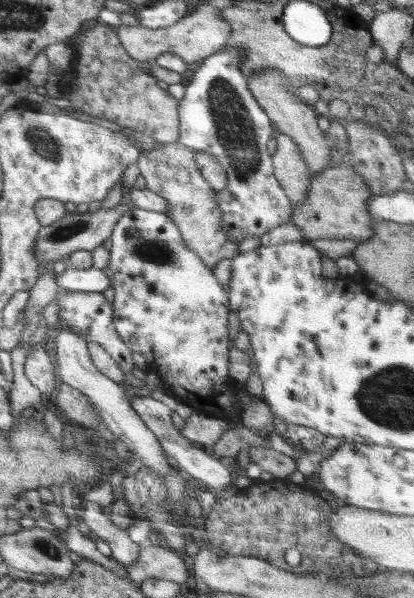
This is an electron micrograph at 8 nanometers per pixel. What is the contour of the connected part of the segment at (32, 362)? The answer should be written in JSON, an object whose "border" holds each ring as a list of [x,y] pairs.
{"border":[[[39,344],[29,354],[24,364],[24,373],[30,387],[39,388],[43,397],[51,398],[51,392],[58,387],[55,367],[46,352],[45,344]]]}

